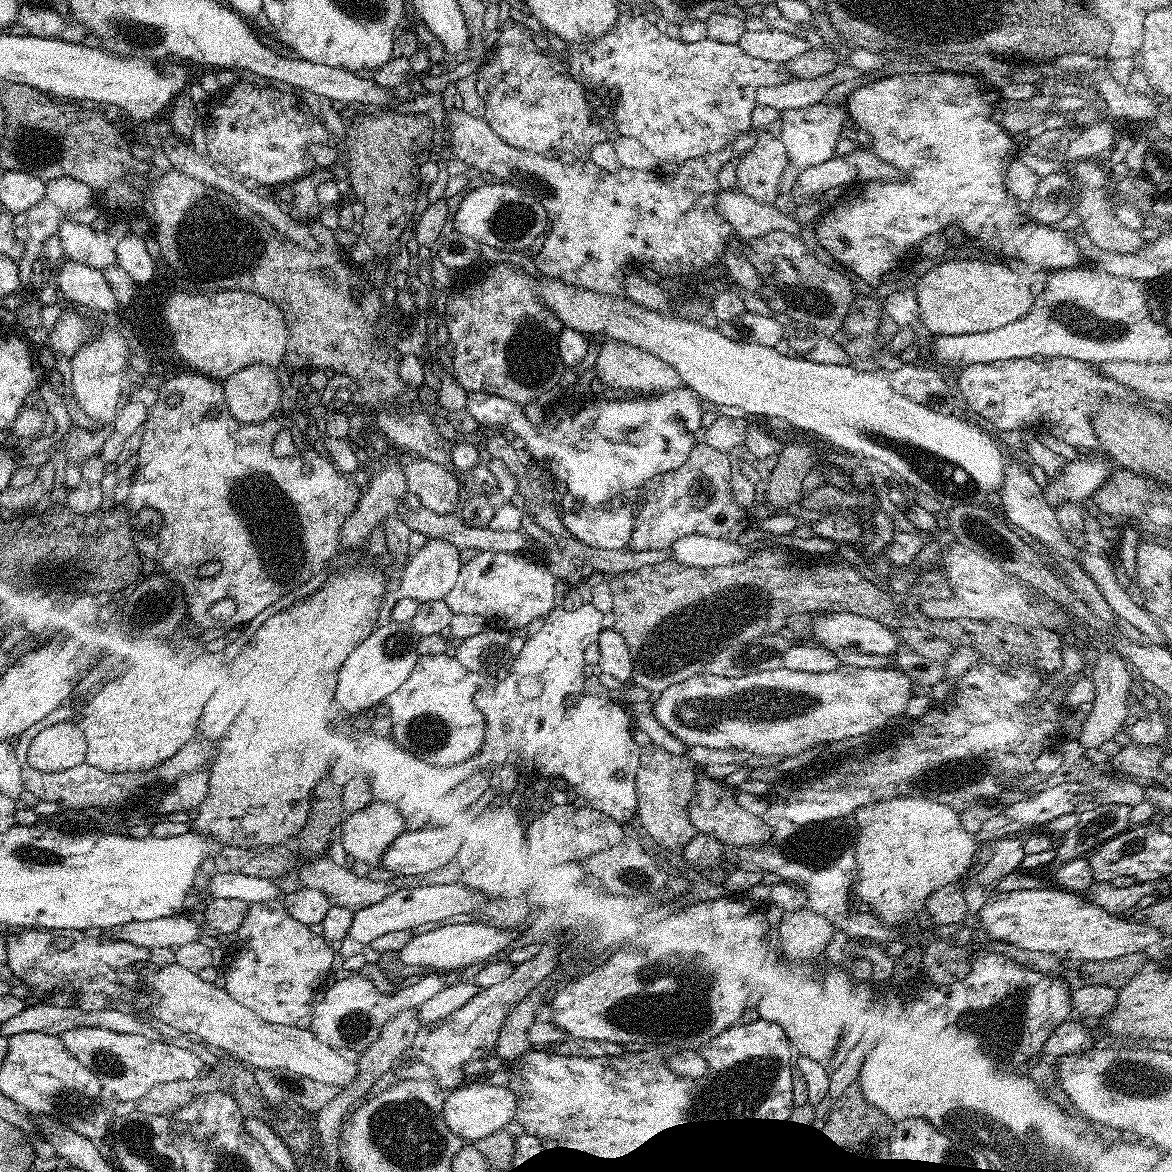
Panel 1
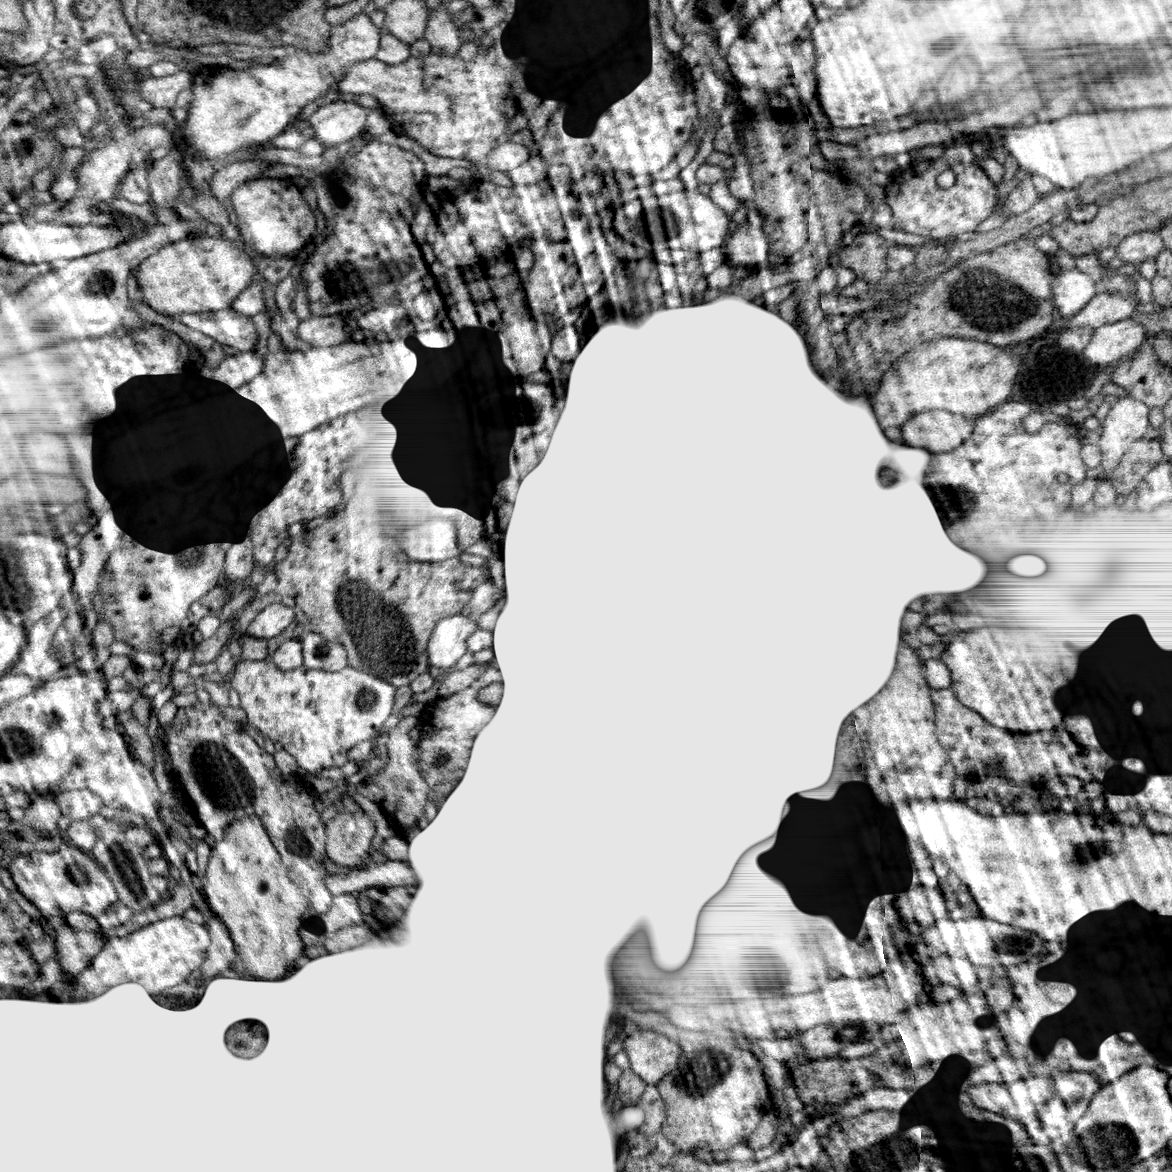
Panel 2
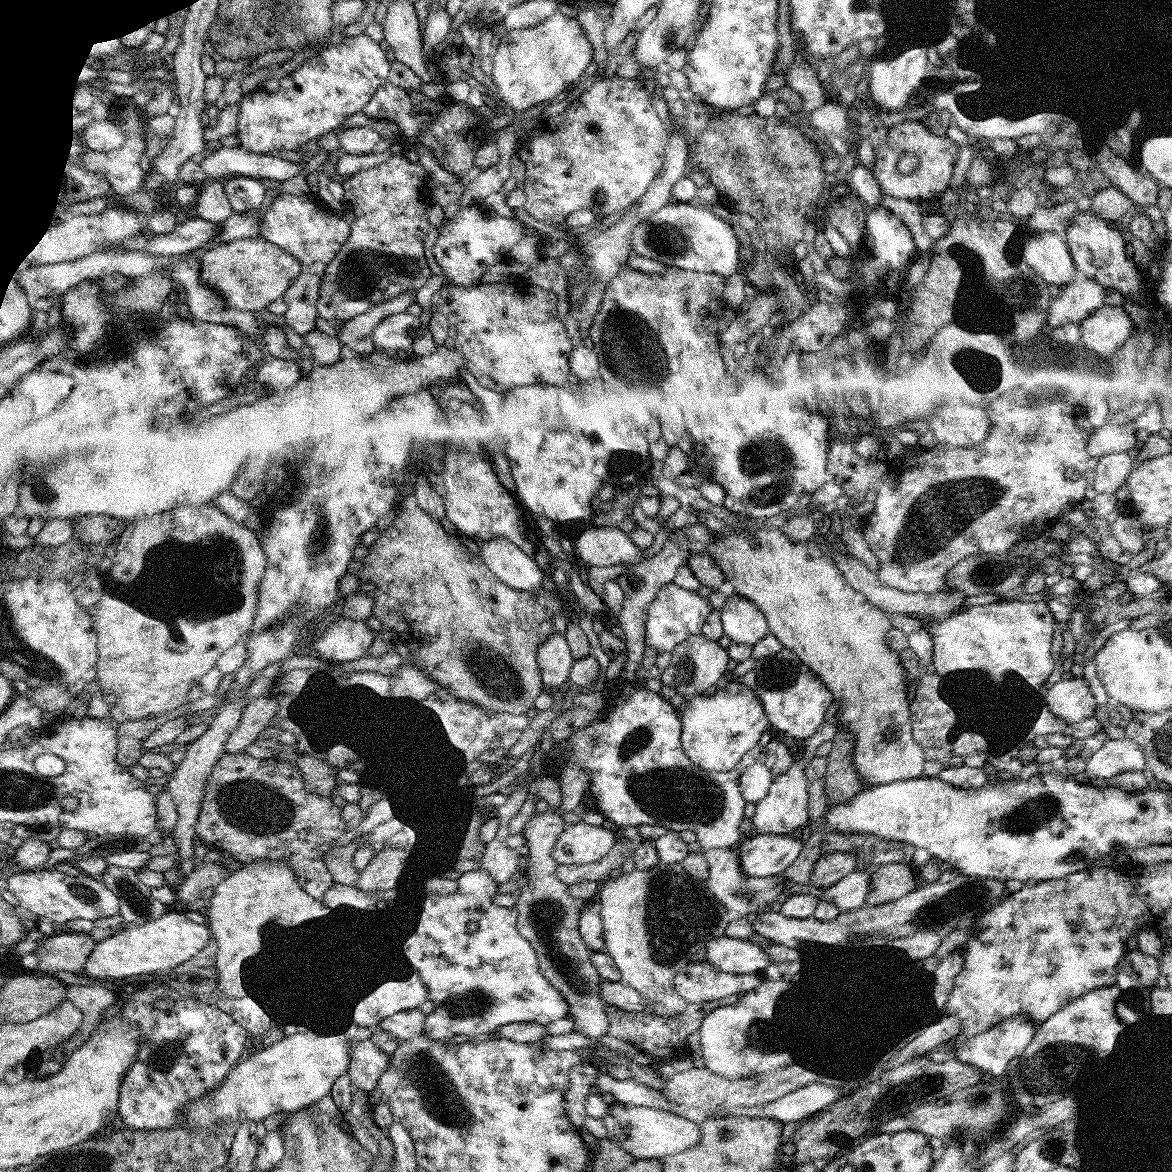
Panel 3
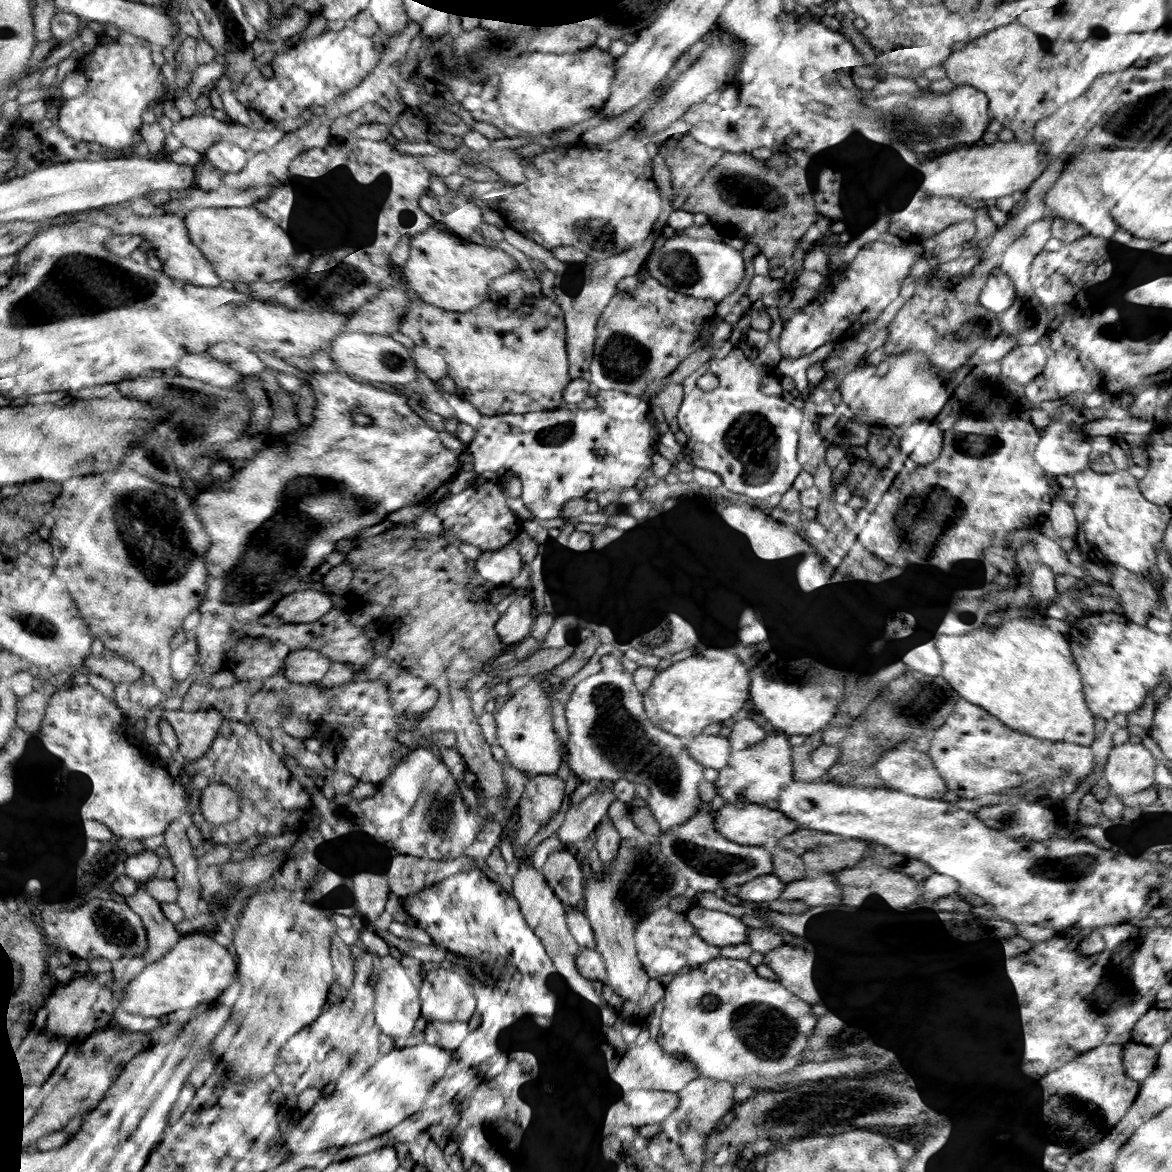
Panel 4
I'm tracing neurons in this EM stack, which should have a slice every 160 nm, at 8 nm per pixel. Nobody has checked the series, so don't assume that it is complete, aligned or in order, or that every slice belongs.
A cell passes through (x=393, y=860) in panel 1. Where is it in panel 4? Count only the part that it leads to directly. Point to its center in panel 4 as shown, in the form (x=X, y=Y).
(x=747, y=825)

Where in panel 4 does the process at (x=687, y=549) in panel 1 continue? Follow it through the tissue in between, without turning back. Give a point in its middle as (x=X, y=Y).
(x=502, y=566)

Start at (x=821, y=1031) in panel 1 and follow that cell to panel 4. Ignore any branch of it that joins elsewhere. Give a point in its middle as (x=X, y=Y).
(x=442, y=995)

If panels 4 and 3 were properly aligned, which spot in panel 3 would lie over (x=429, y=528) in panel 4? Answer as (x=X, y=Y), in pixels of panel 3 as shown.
(x=438, y=518)

